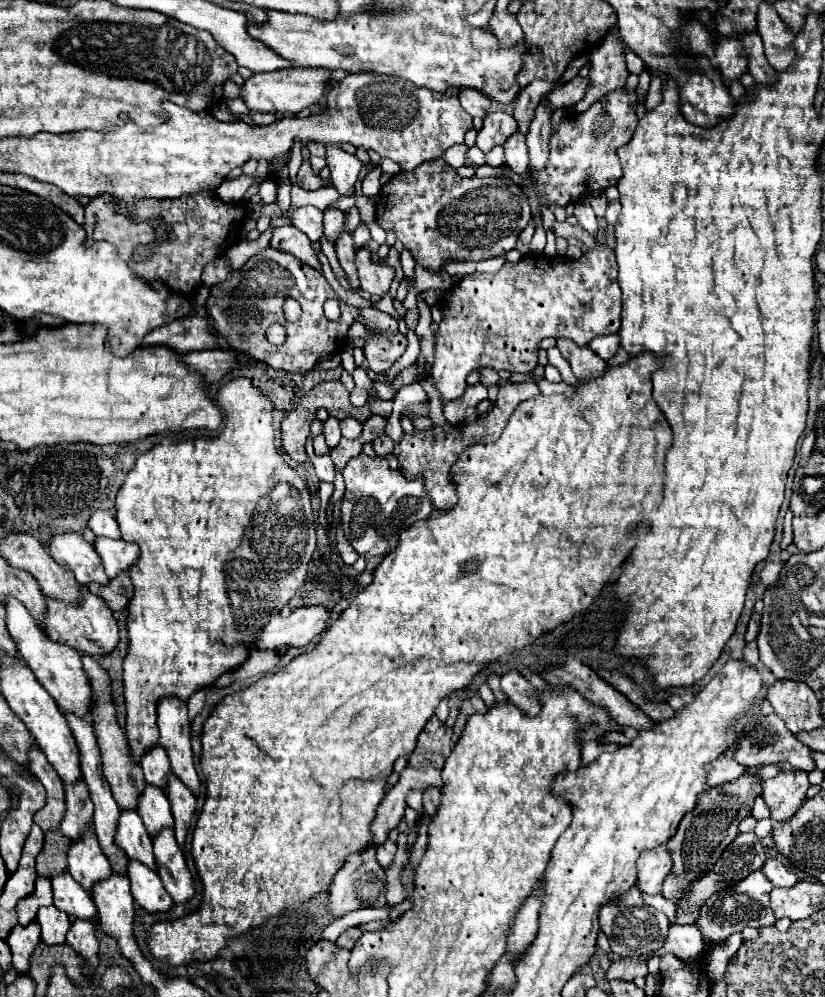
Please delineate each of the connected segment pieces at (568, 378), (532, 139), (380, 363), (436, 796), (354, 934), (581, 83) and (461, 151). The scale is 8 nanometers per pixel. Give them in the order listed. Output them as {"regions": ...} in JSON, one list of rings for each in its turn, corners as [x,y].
{"regions":[[[[551,348],[551,350],[549,350],[549,364],[551,364],[551,366],[555,366],[555,368],[561,372],[563,382],[567,382],[567,384],[571,384],[571,386],[575,386],[575,384],[577,384],[577,378],[573,376],[569,362],[561,356],[559,348]]],[[[547,96],[541,98],[539,108],[535,110],[535,120],[531,124],[531,130],[527,134],[527,146],[529,146],[529,160],[535,170],[541,170],[545,162],[549,160],[549,136],[551,136],[551,114],[547,106]]],[[[371,334],[363,348],[369,368],[379,376],[387,374],[389,368],[401,358],[407,348],[407,338],[403,334]]],[[[427,788],[427,790],[423,790],[423,810],[425,810],[425,814],[435,816],[439,800],[441,800],[441,792],[439,792],[437,788]]],[[[349,928],[349,930],[345,930],[345,932],[339,936],[337,946],[339,946],[339,948],[347,948],[347,950],[351,950],[353,944],[357,942],[357,938],[359,938],[361,934],[363,934],[363,932],[361,932],[359,928]]],[[[575,76],[575,78],[569,80],[565,86],[557,88],[557,90],[553,90],[553,92],[549,94],[549,106],[551,106],[553,110],[557,110],[557,108],[569,108],[569,106],[577,104],[577,102],[585,96],[589,84],[591,84],[589,78]]],[[[453,146],[451,150],[447,150],[445,152],[445,160],[453,166],[453,168],[461,168],[461,166],[465,166],[465,154],[467,154],[467,146]]]]}

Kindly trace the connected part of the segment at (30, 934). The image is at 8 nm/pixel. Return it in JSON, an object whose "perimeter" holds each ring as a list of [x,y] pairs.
{"perimeter":[[[37,922],[29,926],[15,926],[13,932],[7,938],[7,944],[13,954],[13,968],[19,976],[29,972],[29,958],[35,952],[37,944],[41,940],[41,930],[37,928]]]}

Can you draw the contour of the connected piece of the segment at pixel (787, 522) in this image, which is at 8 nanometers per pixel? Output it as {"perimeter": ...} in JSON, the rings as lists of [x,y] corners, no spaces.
{"perimeter":[[[788,510],[783,519],[783,540],[781,540],[781,550],[785,550],[789,544],[793,541],[793,529],[792,529],[792,519],[793,513]]]}

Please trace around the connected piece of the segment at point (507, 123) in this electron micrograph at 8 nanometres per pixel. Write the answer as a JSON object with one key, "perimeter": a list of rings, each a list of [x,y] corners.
{"perimeter":[[[491,112],[483,122],[483,130],[477,134],[477,146],[483,152],[489,152],[493,146],[503,144],[515,130],[517,130],[517,124],[511,114]]]}

